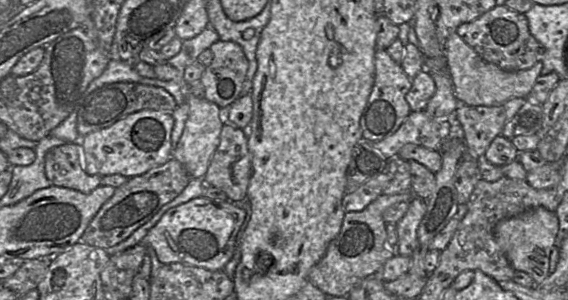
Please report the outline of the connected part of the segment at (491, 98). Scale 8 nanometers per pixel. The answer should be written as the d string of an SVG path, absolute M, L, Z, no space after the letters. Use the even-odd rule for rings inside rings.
M457 32L452 33L445 43L445 57L455 96L459 103L469 106L498 106L512 98L527 98L543 67L542 62L537 61L529 69L505 71L484 61Z

